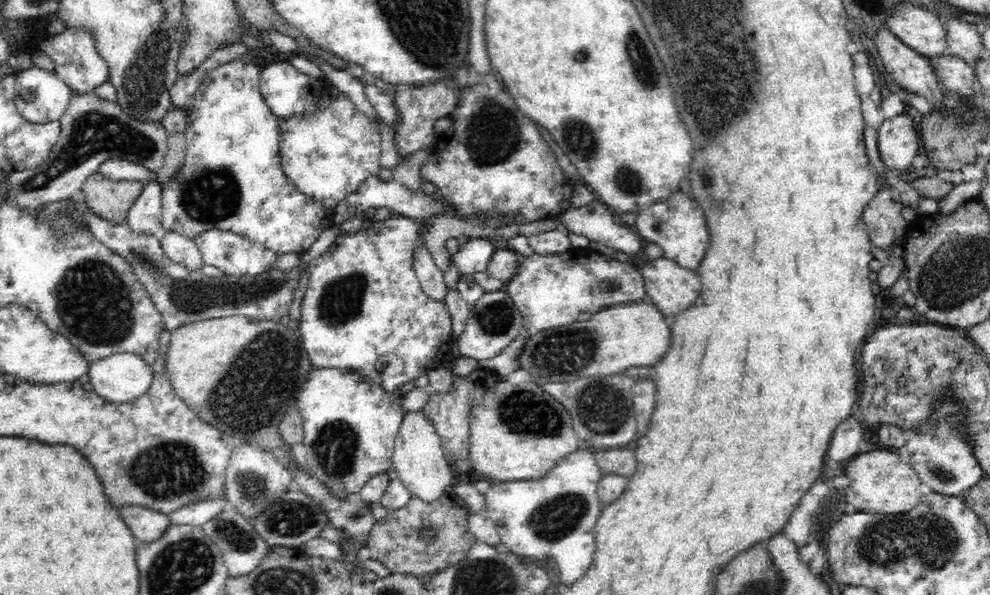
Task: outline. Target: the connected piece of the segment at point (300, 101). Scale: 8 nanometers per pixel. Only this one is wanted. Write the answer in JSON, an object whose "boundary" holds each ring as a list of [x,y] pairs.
{"boundary":[[[275,59],[262,68],[259,89],[272,113],[283,119],[314,108],[314,84],[315,78],[299,72],[286,60]]]}

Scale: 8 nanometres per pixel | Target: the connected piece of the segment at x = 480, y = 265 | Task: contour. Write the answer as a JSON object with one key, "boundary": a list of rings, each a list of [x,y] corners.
{"boundary":[[[469,238],[468,242],[459,246],[458,251],[452,255],[458,273],[462,276],[472,275],[476,272],[487,271],[491,255],[496,247],[489,238]]]}

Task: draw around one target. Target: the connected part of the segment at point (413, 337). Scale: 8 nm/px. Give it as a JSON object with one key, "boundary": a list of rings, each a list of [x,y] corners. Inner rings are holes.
{"boundary":[[[392,215],[382,221],[372,221],[368,228],[359,229],[358,232],[351,233],[341,232],[331,243],[329,247],[318,258],[312,260],[310,265],[310,281],[308,290],[304,296],[301,304],[301,318],[299,325],[299,332],[302,336],[303,348],[309,354],[311,365],[314,369],[338,369],[352,370],[365,374],[371,378],[371,381],[379,384],[386,392],[390,394],[398,393],[398,388],[404,386],[406,382],[427,374],[434,368],[439,368],[448,359],[448,350],[450,344],[454,341],[452,337],[452,322],[451,316],[448,312],[448,307],[445,303],[437,302],[430,298],[430,296],[421,288],[421,282],[417,278],[414,271],[414,256],[412,251],[415,249],[416,243],[419,242],[420,231],[418,225],[422,223],[420,220],[406,218],[402,215]]]}

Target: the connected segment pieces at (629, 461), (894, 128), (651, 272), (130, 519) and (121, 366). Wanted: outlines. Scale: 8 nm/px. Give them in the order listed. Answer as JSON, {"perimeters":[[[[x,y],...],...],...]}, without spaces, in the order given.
{"perimeters":[[[[632,445],[617,449],[593,450],[602,474],[614,473],[625,477],[634,474],[637,467],[635,447]]],[[[903,112],[900,115],[884,120],[877,132],[877,145],[879,157],[884,161],[888,169],[898,174],[902,170],[909,168],[912,159],[918,154],[918,148],[920,148],[918,132],[914,128],[911,115]]],[[[673,259],[649,260],[640,270],[645,280],[646,300],[654,303],[670,321],[699,298],[699,275]]],[[[141,506],[118,507],[122,519],[130,527],[137,547],[155,542],[171,525],[169,515]]],[[[119,351],[104,358],[94,359],[89,363],[89,382],[93,384],[93,392],[101,395],[107,402],[132,402],[140,395],[146,394],[154,380],[152,365],[146,362],[147,357],[133,351]]]]}

